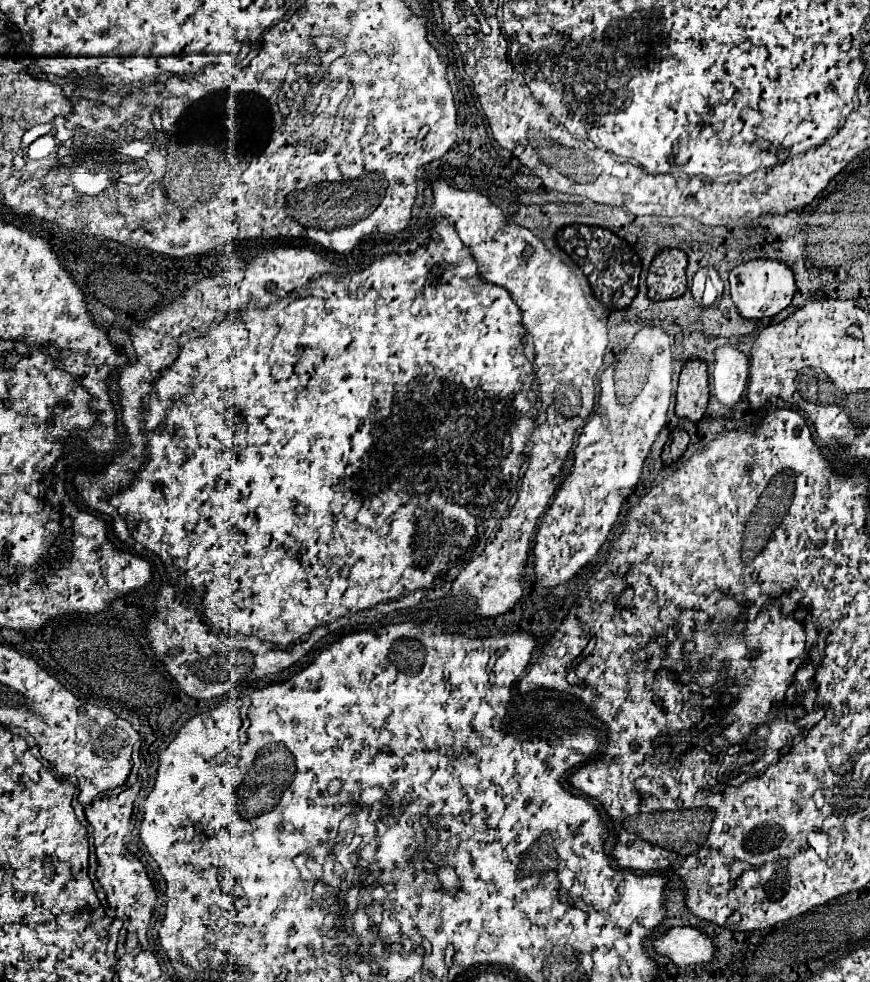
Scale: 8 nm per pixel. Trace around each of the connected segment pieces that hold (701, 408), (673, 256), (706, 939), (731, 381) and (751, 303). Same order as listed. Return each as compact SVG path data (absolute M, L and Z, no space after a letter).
M691 359L683 367L677 387L677 405L675 413L681 419L693 423L701 421L709 403L709 383L707 383L707 365L699 359Z
M661 249L649 267L649 299L677 299L687 291L687 255L681 249Z
M673 927L653 941L657 953L667 955L675 965L711 963L715 957L713 937L695 927Z
M725 345L715 351L713 387L717 399L723 405L735 407L741 401L747 377L749 377L749 361L739 349L735 349L733 345Z
M757 259L757 261L749 261L735 267L729 275L729 283L731 283L733 303L737 305L737 311L745 319L763 319L763 317L777 315L791 303L797 289L791 269L771 259Z

